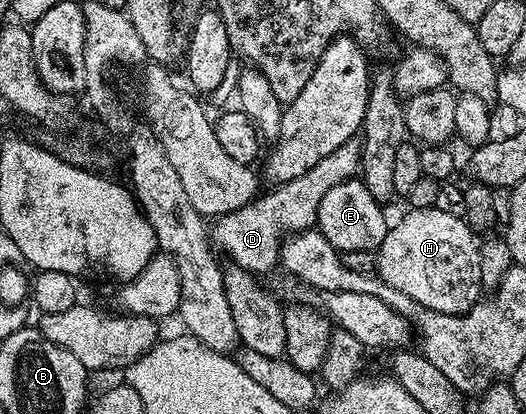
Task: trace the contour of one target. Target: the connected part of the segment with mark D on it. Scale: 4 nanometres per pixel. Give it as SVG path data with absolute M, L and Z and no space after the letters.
M352 137L341 144L325 160L317 160L313 168L301 172L288 182L280 182L274 187L272 194L256 197L255 201L240 210L218 215L214 219L215 227L210 227L209 238L216 247L218 245L237 265L240 271L252 275L263 274L271 270L281 258L281 247L285 239L302 230L312 229L319 221L321 200L329 193L329 188L337 188L337 184L348 182L360 173L363 160L363 144L358 137Z

